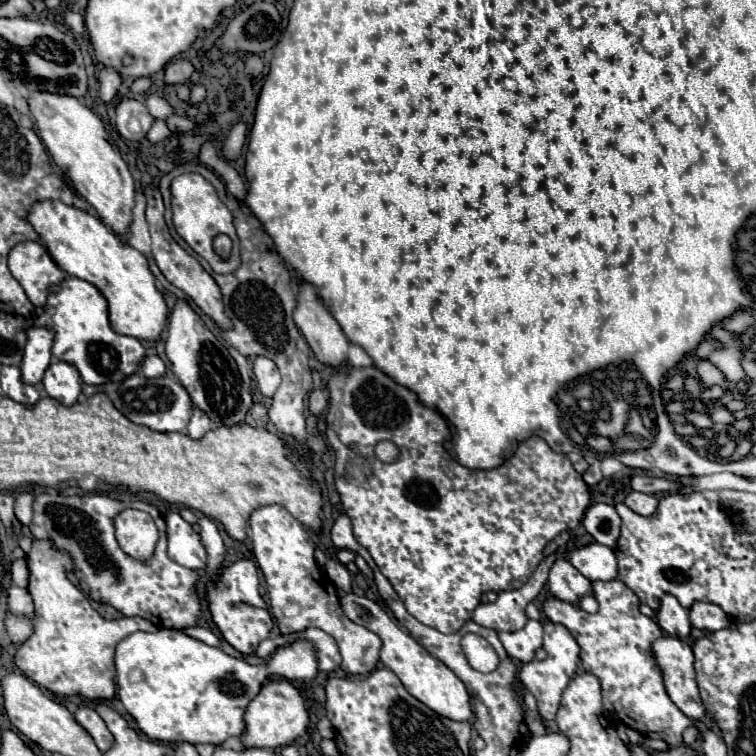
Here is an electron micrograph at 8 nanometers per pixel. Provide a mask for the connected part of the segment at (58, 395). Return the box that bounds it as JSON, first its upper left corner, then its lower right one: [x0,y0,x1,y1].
[42,362,80,406]

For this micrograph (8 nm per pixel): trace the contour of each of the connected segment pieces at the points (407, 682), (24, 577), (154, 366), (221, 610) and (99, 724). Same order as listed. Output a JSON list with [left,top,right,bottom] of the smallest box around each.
[[342,594,472,722],[12,558,28,588],[140,356,166,378],[208,560,274,654],[74,708,114,752]]

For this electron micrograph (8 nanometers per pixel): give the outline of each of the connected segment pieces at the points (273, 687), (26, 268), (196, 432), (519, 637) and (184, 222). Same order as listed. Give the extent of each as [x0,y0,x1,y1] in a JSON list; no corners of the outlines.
[[242,680,308,748],[8,242,66,308],[188,408,210,440],[498,620,542,664],[170,173,240,274]]

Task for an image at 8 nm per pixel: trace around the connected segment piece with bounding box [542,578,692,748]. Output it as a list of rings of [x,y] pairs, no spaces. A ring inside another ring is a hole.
[[[618,578],[610,582],[592,582],[592,586],[594,598],[600,604],[596,614],[588,614],[578,606],[548,598],[542,606],[546,618],[568,628],[582,648],[582,670],[598,678],[602,686],[602,704],[608,712],[616,714],[628,728],[638,730],[646,738],[666,740],[672,748],[680,746],[682,732],[692,722],[668,698],[662,670],[652,652],[652,642],[664,636],[664,632],[652,618],[638,610],[638,596]]]

